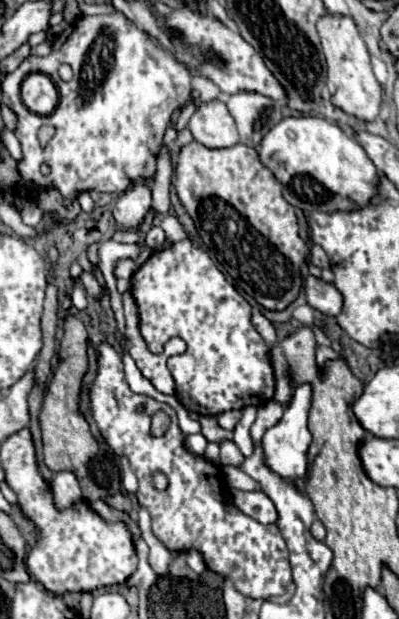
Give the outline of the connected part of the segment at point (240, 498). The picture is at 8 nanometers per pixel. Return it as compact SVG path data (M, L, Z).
M227 486L227 490L231 496L234 505L237 505L243 513L255 517L255 519L265 519L261 523L275 523L277 513L275 513L275 505L271 505L271 499L265 497L262 491L244 492Z

